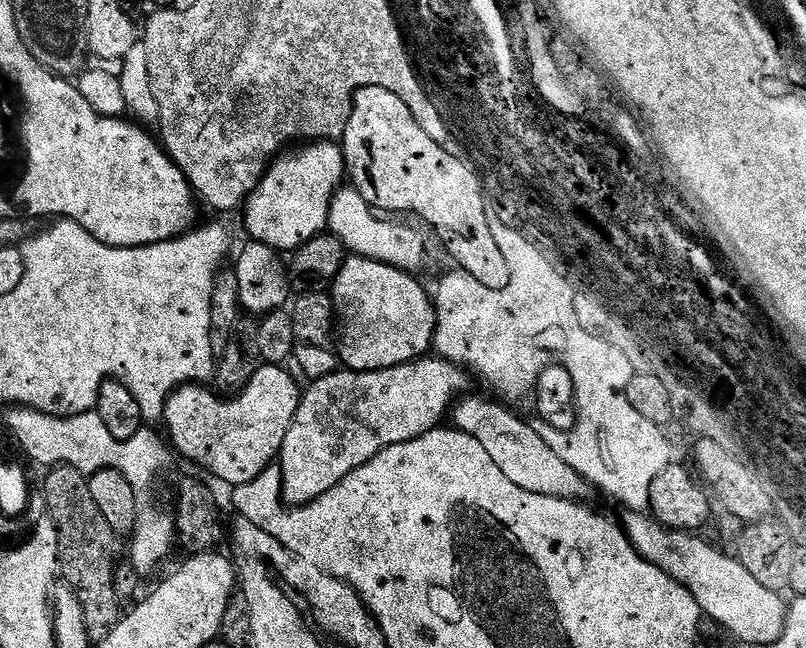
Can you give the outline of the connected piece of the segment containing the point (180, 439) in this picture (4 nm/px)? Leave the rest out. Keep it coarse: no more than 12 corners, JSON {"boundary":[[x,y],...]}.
{"boundary":[[284,366],[164,404],[177,453],[227,486],[273,467],[300,405]]}

